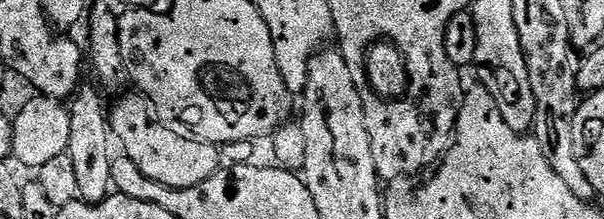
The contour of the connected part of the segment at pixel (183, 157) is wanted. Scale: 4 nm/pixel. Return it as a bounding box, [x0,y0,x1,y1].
[109,97,220,189]

